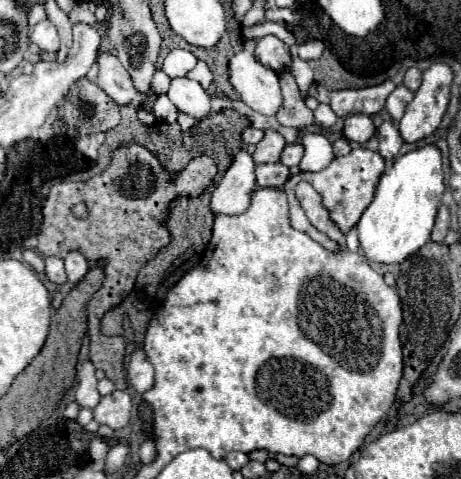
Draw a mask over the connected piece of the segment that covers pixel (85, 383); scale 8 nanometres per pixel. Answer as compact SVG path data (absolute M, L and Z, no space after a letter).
M86 361L82 367L80 367L80 381L78 381L78 389L76 389L76 403L82 407L82 409L94 409L98 403L100 403L100 393L96 389L96 383L98 379L94 377L94 365L90 361Z

